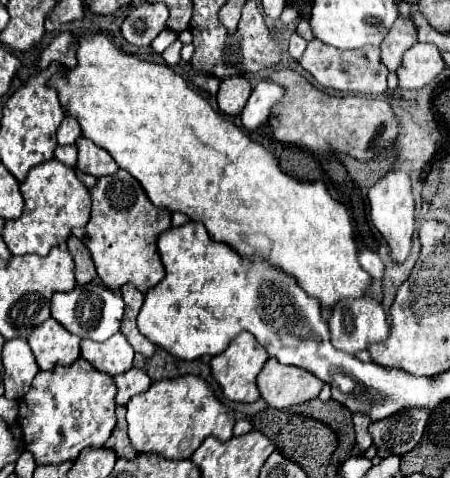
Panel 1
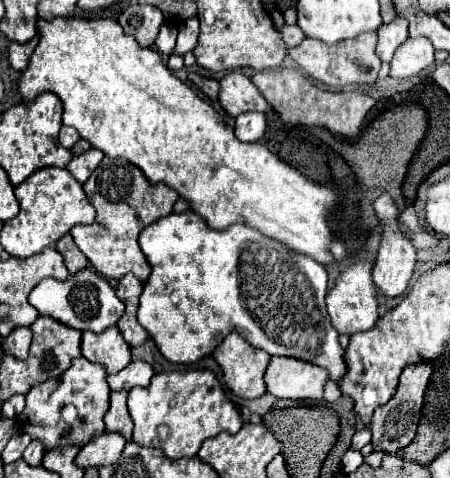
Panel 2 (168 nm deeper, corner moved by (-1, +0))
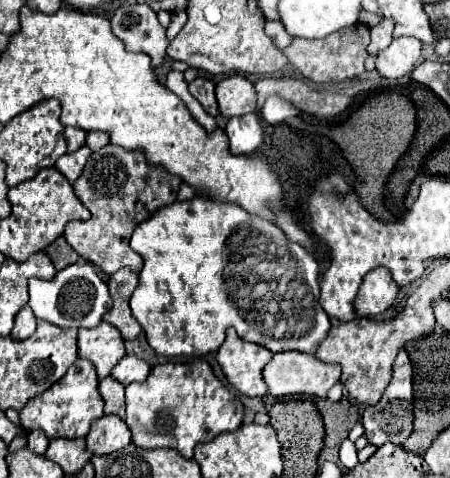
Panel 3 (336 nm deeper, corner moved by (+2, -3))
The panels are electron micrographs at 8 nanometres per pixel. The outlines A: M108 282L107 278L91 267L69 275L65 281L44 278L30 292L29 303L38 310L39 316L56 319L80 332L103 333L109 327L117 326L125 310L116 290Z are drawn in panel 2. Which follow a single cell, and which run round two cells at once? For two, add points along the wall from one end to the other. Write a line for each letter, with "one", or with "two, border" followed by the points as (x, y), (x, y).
A: one

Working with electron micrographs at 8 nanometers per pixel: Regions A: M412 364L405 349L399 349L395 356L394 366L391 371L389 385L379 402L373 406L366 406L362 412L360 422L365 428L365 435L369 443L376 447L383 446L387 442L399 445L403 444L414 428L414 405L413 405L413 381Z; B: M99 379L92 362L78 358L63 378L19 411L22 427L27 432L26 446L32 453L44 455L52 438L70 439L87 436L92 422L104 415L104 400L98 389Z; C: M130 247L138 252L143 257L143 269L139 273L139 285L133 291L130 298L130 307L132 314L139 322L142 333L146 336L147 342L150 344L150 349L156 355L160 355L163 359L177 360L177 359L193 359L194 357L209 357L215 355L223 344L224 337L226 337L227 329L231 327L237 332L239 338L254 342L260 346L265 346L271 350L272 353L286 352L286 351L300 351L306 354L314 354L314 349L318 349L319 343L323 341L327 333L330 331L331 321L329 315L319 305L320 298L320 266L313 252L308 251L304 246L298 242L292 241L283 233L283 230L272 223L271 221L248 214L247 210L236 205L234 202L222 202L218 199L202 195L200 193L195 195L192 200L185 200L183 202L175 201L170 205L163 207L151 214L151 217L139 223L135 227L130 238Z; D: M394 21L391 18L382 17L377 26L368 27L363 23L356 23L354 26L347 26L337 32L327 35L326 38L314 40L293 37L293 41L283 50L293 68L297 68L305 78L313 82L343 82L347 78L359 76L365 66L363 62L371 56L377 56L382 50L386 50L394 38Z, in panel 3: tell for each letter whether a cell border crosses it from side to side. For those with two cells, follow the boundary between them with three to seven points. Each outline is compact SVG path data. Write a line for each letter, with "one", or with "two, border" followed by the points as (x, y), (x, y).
A: one
B: two, border (27, 432), (30, 429), (40, 429), (49, 439)
C: one
D: two, border (370, 27), (369, 42), (366, 47), (368, 53)

